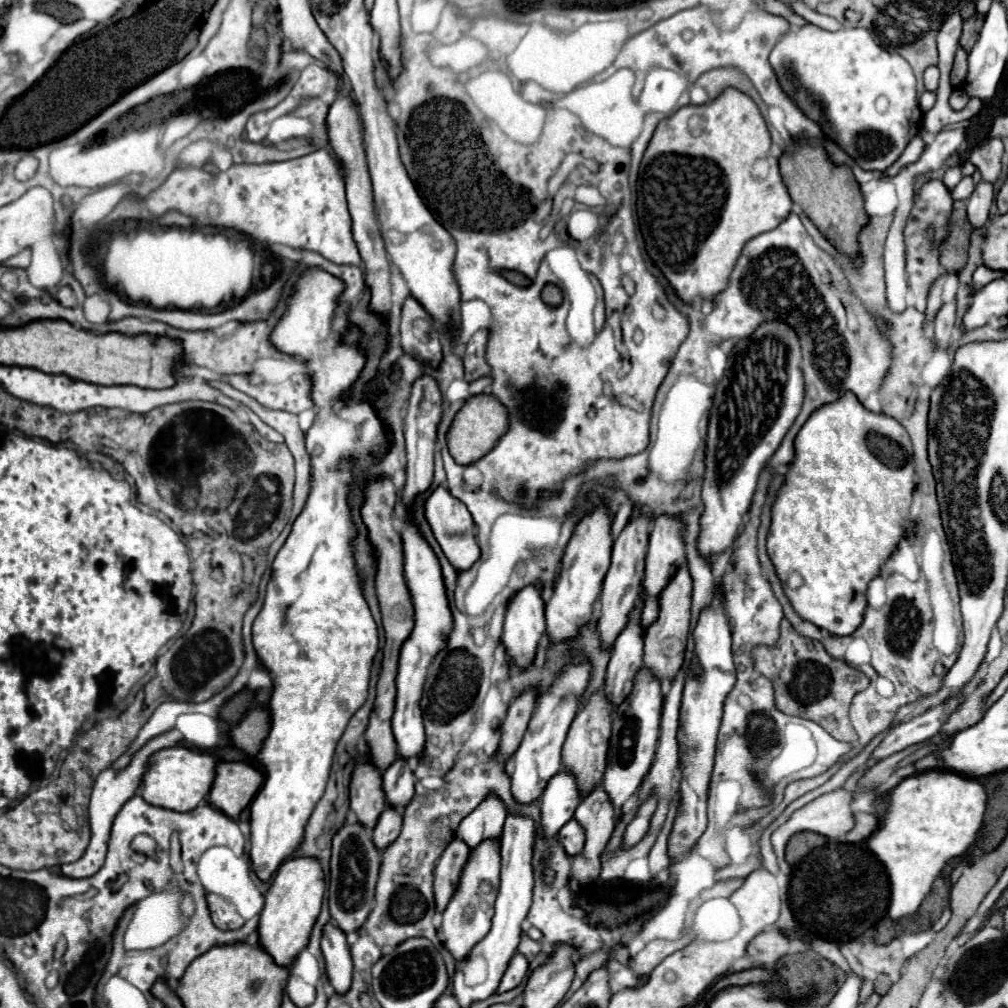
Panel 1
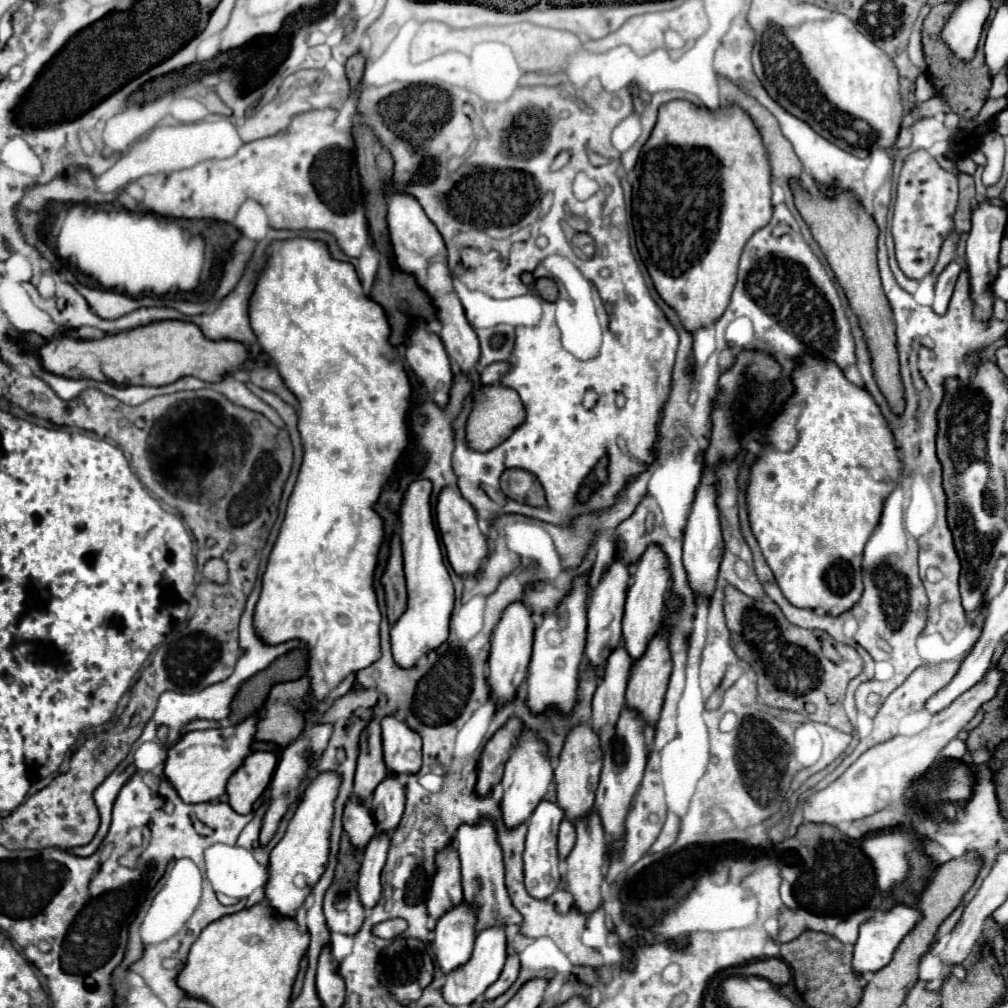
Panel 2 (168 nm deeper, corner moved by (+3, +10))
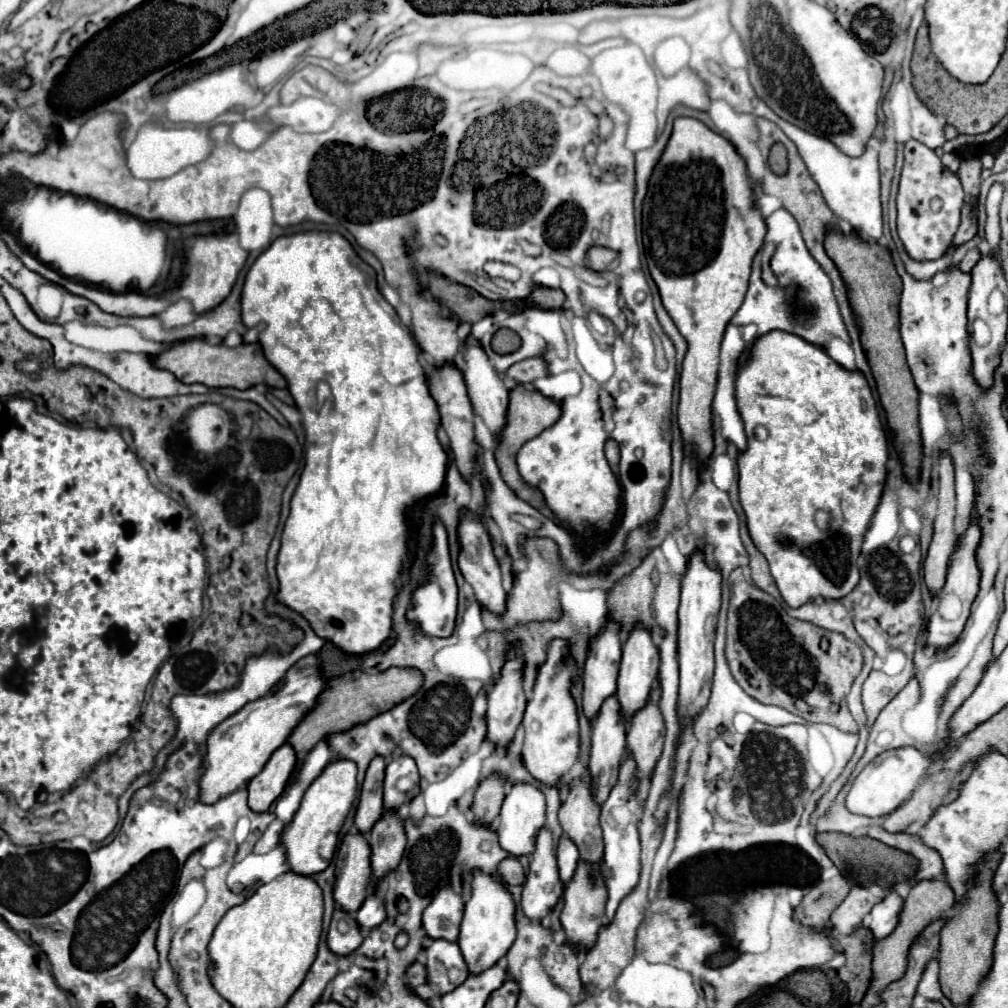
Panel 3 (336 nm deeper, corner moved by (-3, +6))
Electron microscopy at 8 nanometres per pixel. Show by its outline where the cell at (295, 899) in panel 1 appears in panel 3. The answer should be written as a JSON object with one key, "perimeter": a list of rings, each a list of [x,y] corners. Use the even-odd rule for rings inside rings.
{"perimeter":[[[346,759],[330,763],[320,773],[320,777],[308,787],[294,819],[286,825],[282,833],[282,845],[286,847],[286,859],[292,873],[310,877],[322,873],[330,865],[338,845],[338,833],[352,807],[354,797],[356,797],[356,763]]]}

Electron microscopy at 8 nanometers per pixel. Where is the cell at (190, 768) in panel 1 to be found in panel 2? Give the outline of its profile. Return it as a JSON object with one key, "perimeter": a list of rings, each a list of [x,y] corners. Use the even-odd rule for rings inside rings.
{"perimeter":[[[250,715],[238,725],[226,725],[204,731],[186,733],[172,749],[168,749],[166,759],[166,777],[186,803],[208,803],[226,793],[226,783],[230,775],[244,763],[252,753],[252,743],[256,735],[256,725],[260,717]]]}

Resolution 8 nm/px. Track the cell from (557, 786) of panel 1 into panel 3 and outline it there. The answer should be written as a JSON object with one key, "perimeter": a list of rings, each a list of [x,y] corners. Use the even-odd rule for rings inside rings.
{"perimeter":[[[542,827],[536,837],[536,847],[532,851],[528,877],[522,891],[522,909],[526,917],[532,921],[542,921],[562,899],[562,893],[564,883],[558,875],[554,839],[552,833]]]}

